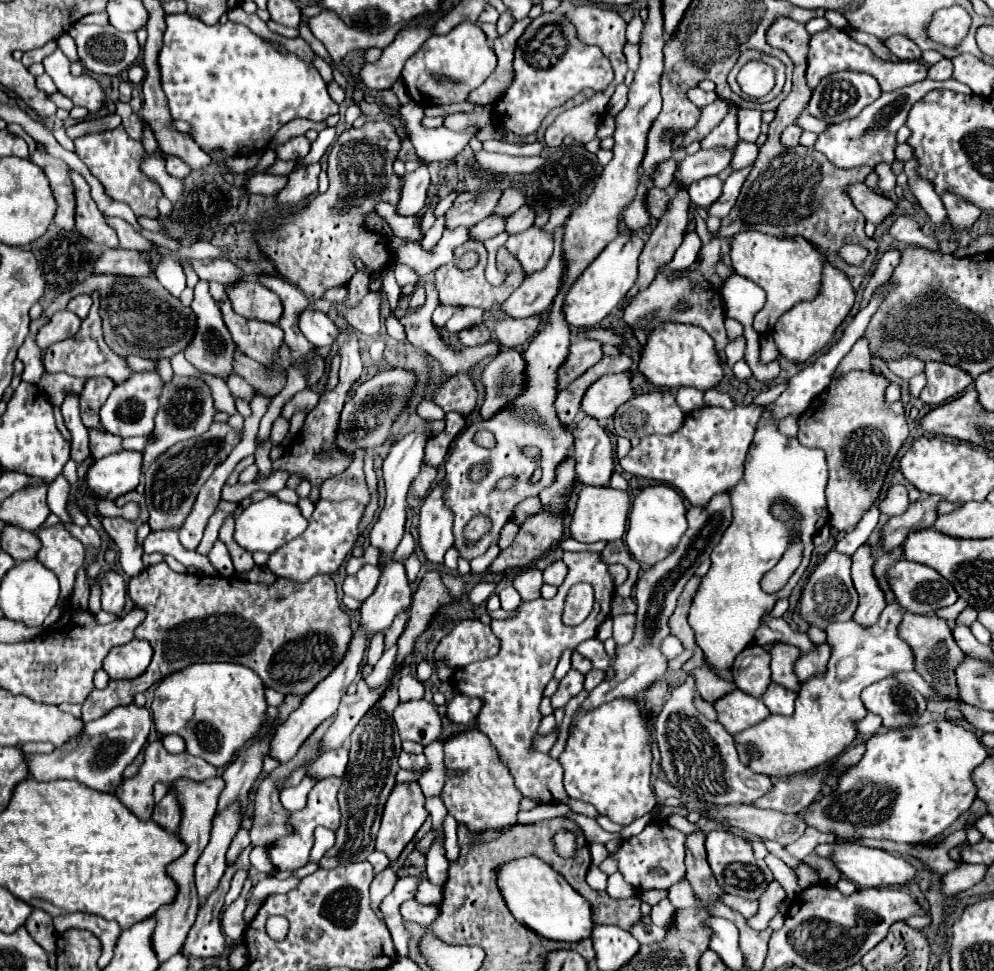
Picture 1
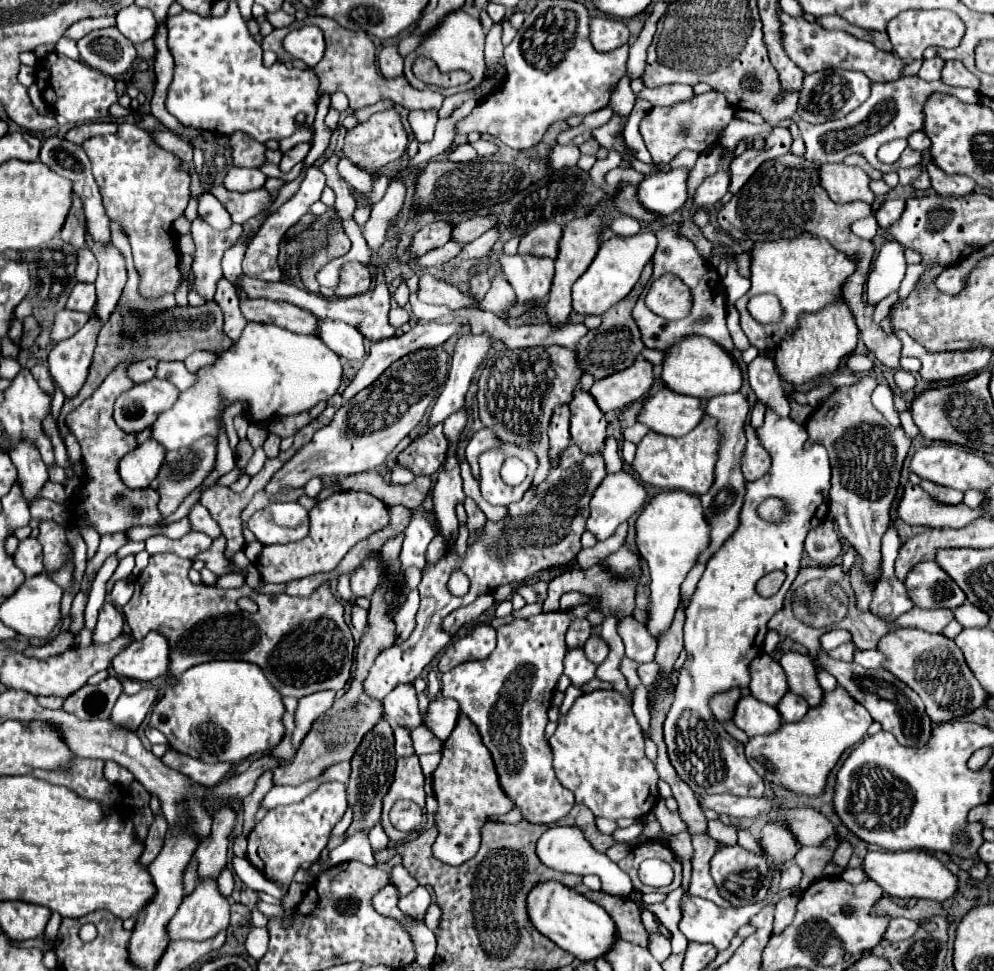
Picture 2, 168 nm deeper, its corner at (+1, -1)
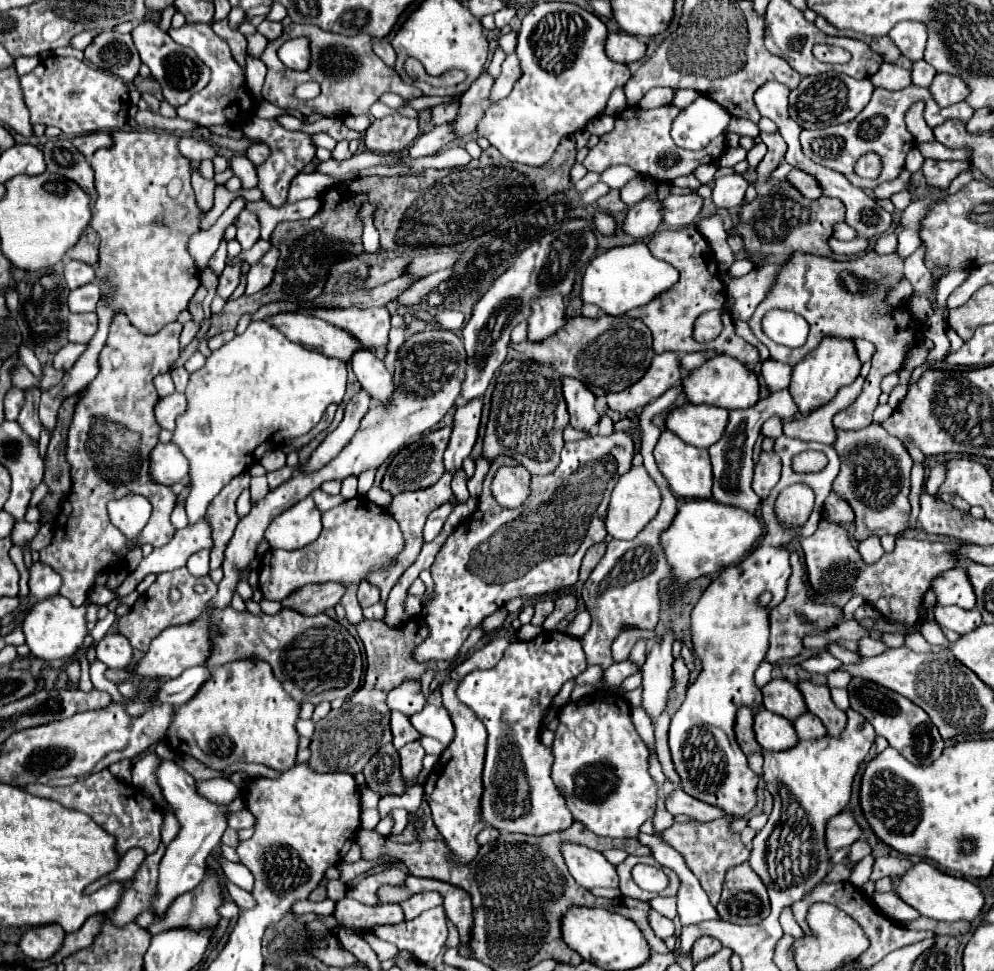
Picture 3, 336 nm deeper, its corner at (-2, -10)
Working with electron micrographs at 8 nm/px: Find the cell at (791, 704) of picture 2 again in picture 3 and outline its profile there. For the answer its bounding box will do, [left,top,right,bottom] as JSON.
[794,712,826,740]

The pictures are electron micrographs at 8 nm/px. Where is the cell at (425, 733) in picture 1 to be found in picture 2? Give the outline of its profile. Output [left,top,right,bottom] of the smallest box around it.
[383,683,423,729]

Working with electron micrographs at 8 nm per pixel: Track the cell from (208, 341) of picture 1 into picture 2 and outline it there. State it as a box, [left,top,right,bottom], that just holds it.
[191,217,243,301]

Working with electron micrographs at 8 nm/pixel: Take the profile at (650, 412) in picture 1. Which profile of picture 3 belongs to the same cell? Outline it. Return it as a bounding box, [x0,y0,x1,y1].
[666,404,728,448]

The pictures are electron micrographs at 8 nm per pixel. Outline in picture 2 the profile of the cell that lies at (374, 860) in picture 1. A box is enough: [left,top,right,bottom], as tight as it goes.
[369,823,389,851]

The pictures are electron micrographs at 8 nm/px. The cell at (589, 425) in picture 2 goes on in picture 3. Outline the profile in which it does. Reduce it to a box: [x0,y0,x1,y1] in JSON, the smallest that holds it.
[560,378,600,430]

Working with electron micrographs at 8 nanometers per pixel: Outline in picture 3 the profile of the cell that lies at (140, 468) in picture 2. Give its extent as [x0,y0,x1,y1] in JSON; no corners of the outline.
[150,444,188,486]

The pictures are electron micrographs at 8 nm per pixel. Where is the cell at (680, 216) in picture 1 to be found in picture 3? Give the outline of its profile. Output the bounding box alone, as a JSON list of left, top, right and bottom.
[509,316,652,396]

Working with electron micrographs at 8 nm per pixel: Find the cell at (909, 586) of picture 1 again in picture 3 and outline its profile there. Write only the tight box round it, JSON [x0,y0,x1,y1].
[932,566,976,610]

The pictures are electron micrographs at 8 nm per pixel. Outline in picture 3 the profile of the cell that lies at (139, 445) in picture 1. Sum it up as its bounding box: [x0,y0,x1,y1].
[172,322,346,522]

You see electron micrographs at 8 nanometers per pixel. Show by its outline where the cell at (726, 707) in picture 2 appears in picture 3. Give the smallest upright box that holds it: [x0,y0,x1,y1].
[736,708,762,754]

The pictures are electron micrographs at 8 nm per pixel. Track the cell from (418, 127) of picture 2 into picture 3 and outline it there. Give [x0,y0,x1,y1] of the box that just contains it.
[432,102,458,124]

